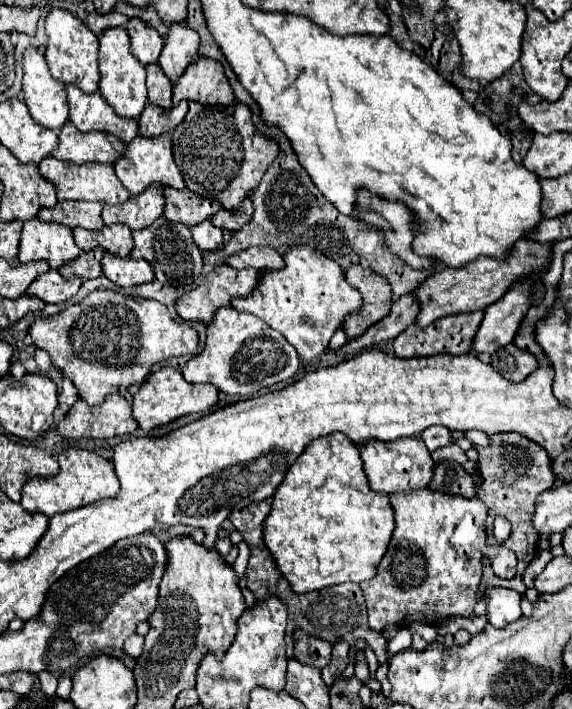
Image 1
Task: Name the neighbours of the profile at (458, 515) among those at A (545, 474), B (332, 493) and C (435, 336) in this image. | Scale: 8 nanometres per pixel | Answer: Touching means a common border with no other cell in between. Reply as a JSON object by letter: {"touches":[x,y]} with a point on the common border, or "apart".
{"A":{"touches":[485,519]},"B":{"touches":[388,542]},"C":"apart"}

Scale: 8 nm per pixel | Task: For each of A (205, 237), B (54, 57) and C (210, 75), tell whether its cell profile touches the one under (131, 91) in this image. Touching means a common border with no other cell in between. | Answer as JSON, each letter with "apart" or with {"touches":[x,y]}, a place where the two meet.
{"A":"apart","B":{"touches":[98,64]},"C":"apart"}

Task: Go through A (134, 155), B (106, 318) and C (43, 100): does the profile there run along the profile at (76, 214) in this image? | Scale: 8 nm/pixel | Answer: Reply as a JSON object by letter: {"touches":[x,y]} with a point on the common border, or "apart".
{"A":"apart","B":"apart","C":"apart"}

